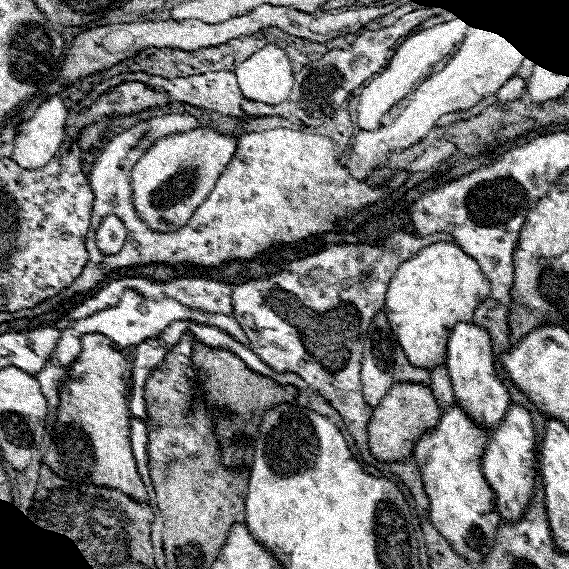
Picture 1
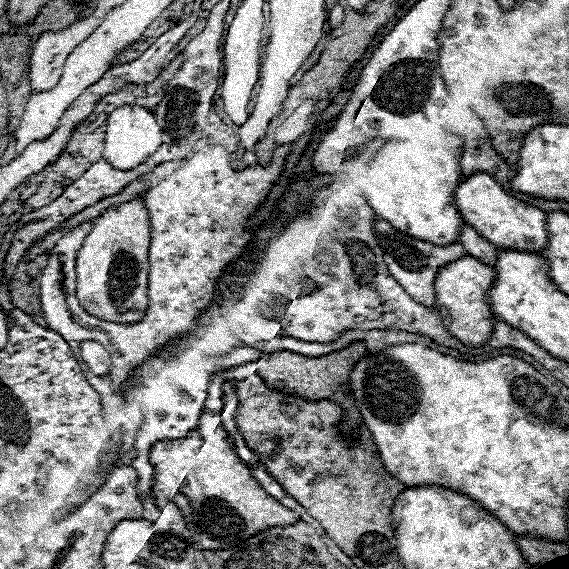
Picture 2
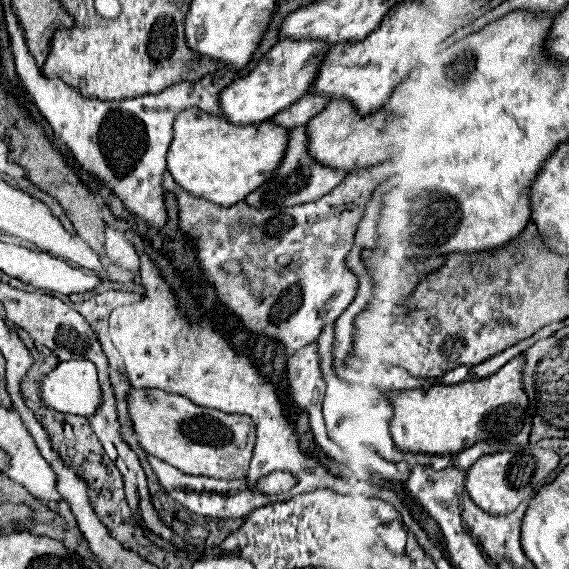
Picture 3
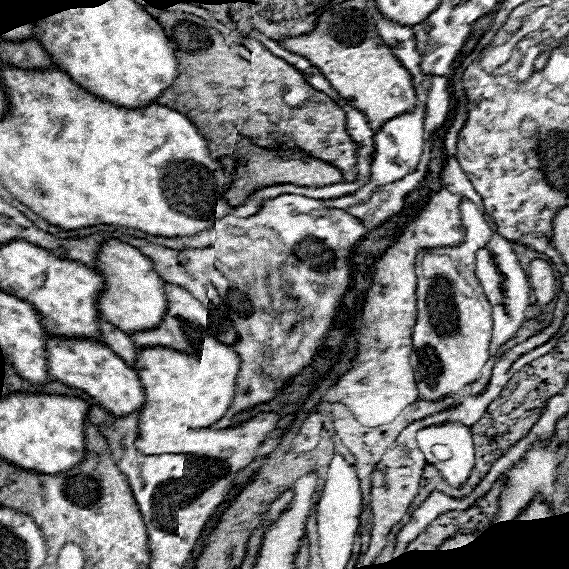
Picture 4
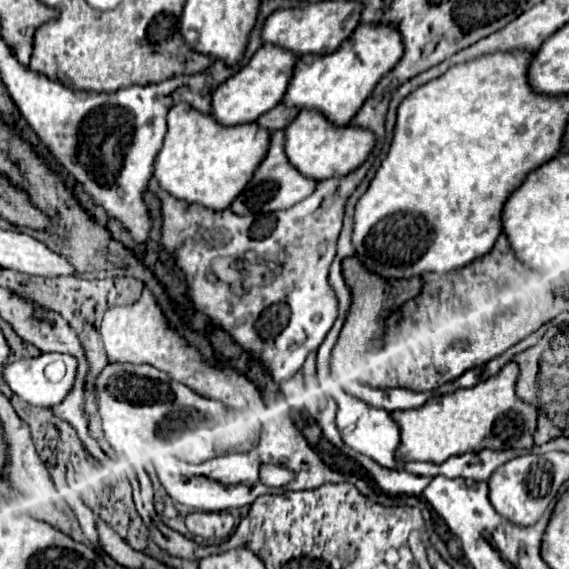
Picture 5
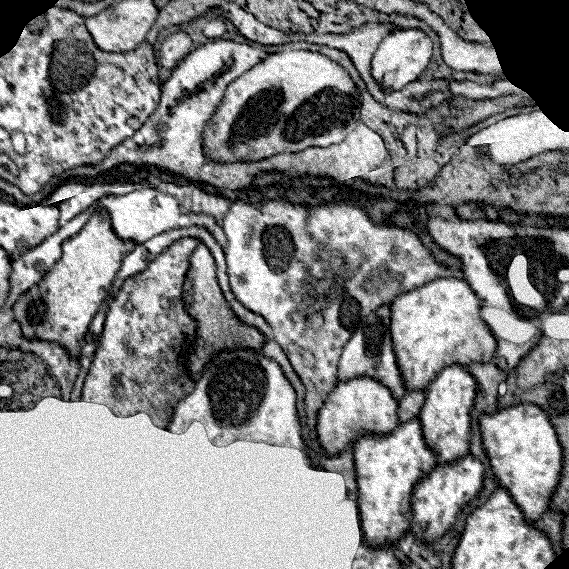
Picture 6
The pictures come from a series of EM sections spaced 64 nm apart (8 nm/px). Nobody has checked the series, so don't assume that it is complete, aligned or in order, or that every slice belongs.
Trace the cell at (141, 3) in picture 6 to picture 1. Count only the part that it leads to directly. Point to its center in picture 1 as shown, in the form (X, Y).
(36, 141)

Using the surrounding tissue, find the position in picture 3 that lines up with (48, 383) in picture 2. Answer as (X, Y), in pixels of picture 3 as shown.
(299, 532)

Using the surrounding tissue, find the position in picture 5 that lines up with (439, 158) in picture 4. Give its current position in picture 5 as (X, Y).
(347, 460)

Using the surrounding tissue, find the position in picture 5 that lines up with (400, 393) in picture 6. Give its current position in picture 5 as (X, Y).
(272, 136)

